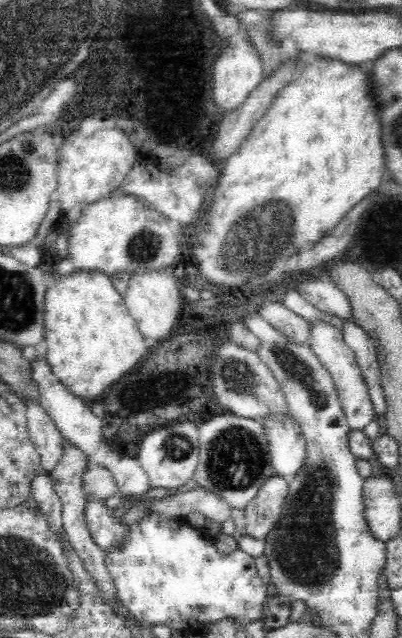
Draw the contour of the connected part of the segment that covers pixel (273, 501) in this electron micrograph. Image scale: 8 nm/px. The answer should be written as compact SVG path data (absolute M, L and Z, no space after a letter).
M274 474L264 481L257 496L245 507L246 534L265 539L279 520L289 492L285 477Z

